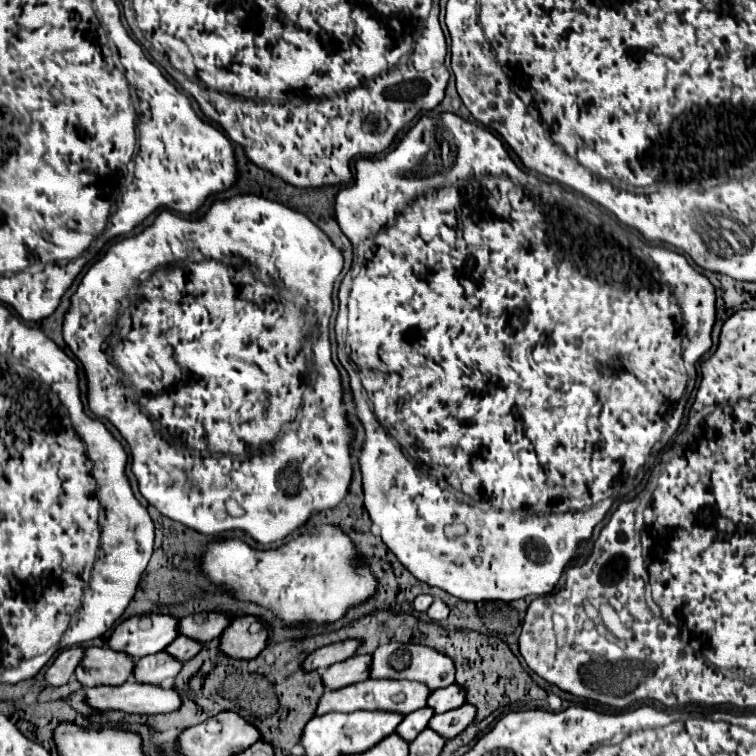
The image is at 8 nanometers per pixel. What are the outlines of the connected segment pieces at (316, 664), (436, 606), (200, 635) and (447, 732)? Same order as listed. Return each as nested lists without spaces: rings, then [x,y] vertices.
[[[350,640],[336,642],[336,644],[330,644],[330,646],[322,646],[322,648],[318,648],[312,654],[306,656],[306,660],[302,662],[302,668],[304,668],[304,672],[314,672],[314,670],[322,672],[332,664],[348,660],[350,656],[354,656],[356,648],[358,648],[358,644],[350,642]]]
[[[434,600],[426,614],[428,614],[430,620],[440,622],[440,620],[446,620],[446,618],[448,618],[448,612],[450,612],[450,610],[448,610],[448,606],[446,606],[442,600]]]
[[[216,612],[190,614],[178,622],[178,634],[206,644],[220,636],[220,632],[224,630],[224,624],[228,624],[228,620],[230,618],[226,614],[216,614]]]
[[[464,704],[456,710],[432,716],[432,720],[428,722],[428,728],[432,728],[436,734],[450,740],[450,738],[458,736],[472,722],[474,722],[474,708],[470,704]]]

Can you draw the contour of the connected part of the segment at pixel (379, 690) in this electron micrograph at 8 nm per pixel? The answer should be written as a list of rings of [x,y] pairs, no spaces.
[[[364,680],[344,686],[336,692],[326,690],[318,702],[316,716],[328,712],[356,712],[356,710],[386,710],[406,716],[418,708],[424,708],[428,696],[430,692],[428,688],[424,688],[424,684],[412,684],[410,680]]]

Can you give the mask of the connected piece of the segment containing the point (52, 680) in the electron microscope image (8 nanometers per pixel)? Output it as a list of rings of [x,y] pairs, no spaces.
[[[74,646],[74,648],[66,648],[60,652],[60,656],[54,660],[54,664],[46,670],[44,680],[50,686],[62,686],[72,678],[72,672],[76,670],[76,664],[80,662],[84,648],[82,646]]]

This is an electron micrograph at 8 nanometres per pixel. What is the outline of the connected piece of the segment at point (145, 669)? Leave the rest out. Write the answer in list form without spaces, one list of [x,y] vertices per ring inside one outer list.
[[[156,652],[152,656],[144,656],[134,664],[132,676],[140,684],[156,684],[156,686],[170,686],[174,676],[180,672],[182,662],[172,660],[166,652]]]

